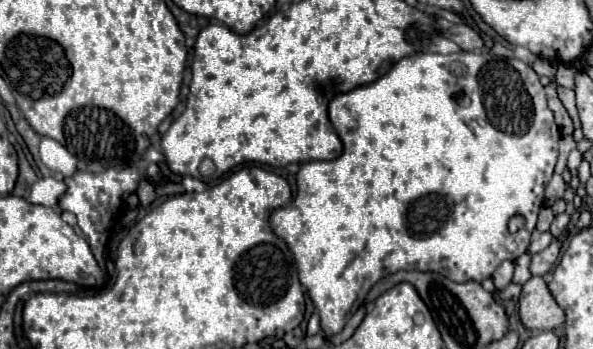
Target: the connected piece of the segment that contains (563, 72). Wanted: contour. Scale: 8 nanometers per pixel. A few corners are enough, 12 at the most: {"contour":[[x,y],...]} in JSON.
{"contour":[[573,67],[557,69],[557,85],[573,89]]}

